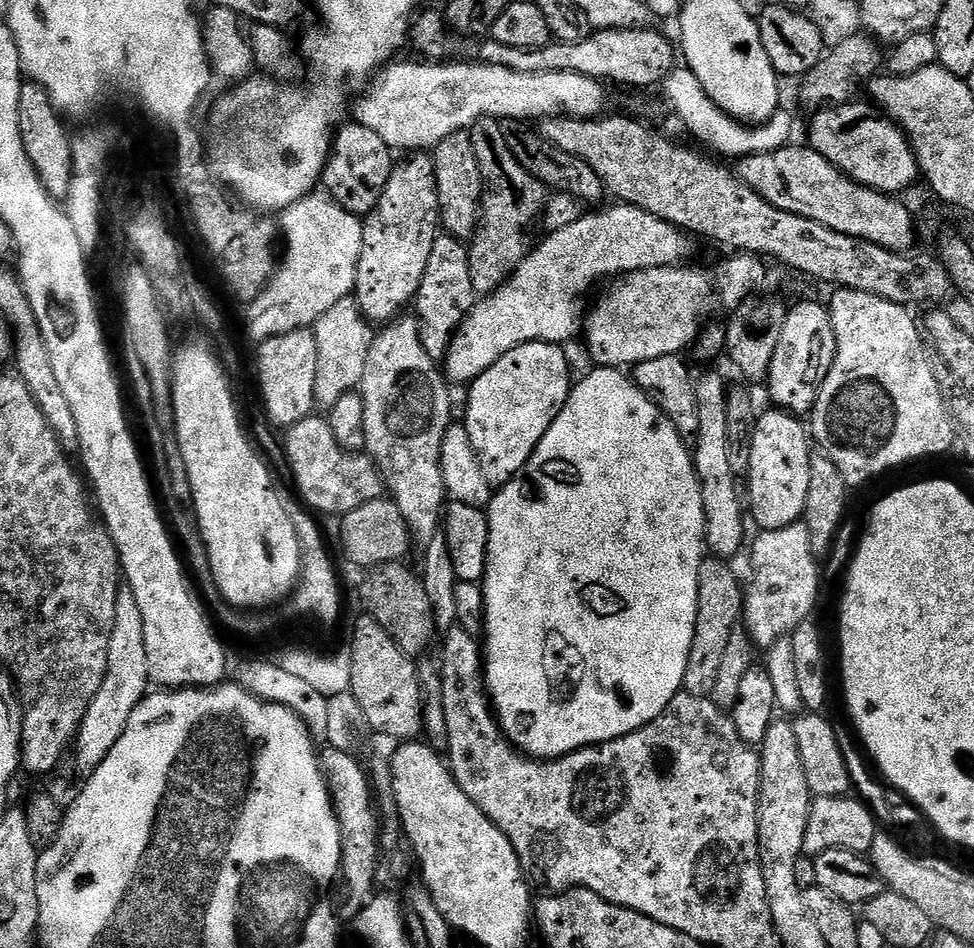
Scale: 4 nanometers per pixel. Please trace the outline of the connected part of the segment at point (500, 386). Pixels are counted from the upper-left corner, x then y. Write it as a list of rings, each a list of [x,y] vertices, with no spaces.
[[[530,342],[510,350],[490,370],[473,380],[468,392],[462,423],[474,442],[482,474],[493,486],[515,480],[528,465],[538,442],[564,409],[574,376],[568,373],[568,356],[559,344]]]

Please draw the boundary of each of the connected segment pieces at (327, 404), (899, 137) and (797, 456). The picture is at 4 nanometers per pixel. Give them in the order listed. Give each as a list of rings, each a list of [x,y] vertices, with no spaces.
[[[352,296],[330,306],[330,310],[326,310],[326,314],[316,320],[314,331],[318,342],[318,378],[315,379],[314,392],[317,405],[327,410],[334,406],[334,402],[338,402],[338,398],[346,398],[346,394],[359,389],[374,332]]]
[[[849,102],[825,106],[815,113],[808,128],[807,143],[822,158],[826,158],[839,172],[845,172],[862,186],[889,194],[904,194],[921,175],[916,155],[904,131],[871,103]]]
[[[783,410],[761,411],[756,417],[756,424],[752,427],[750,437],[750,470],[746,477],[746,504],[750,509],[750,520],[757,524],[757,529],[769,532],[770,530],[782,530],[791,524],[801,523],[806,510],[806,493],[810,490],[810,462],[812,461],[813,449],[808,449],[810,444],[810,432],[804,428],[799,419],[793,413]]]

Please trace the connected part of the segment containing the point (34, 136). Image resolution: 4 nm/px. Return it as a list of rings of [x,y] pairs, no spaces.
[[[25,82],[22,86],[22,94],[18,98],[18,108],[20,110],[20,125],[22,126],[22,142],[26,146],[26,154],[42,182],[42,186],[52,195],[53,200],[60,202],[67,197],[68,187],[72,181],[72,140],[68,132],[64,129],[64,124],[60,121],[62,117],[61,109],[53,104],[48,91],[40,84]]]

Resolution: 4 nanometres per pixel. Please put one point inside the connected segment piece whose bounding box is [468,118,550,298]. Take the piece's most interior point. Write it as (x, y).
(514, 201)

